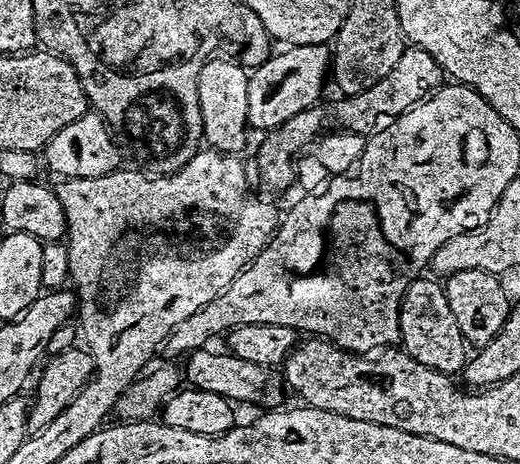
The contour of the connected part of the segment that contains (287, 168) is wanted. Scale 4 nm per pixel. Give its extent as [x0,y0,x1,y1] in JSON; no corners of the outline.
[257,48,442,190]

